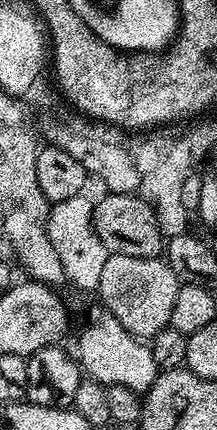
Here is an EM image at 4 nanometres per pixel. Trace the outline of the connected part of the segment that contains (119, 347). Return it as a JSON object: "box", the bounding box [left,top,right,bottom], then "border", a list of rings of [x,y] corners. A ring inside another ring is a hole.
{"box":[76,307,158,394],"border":[[[95,307],[89,310],[88,321],[85,322],[84,329],[80,332],[80,341],[76,344],[80,351],[78,363],[83,375],[105,386],[126,386],[126,390],[147,394],[158,375],[151,347],[143,339],[129,334],[122,322],[118,322],[118,318],[114,318],[114,314],[110,314],[107,308]]]}

